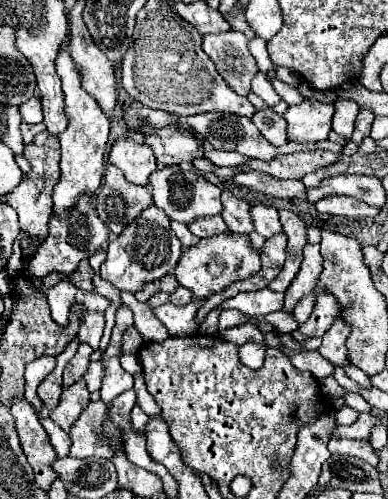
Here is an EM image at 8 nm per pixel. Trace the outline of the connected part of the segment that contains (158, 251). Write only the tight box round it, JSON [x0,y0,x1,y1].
[101,204,183,294]

